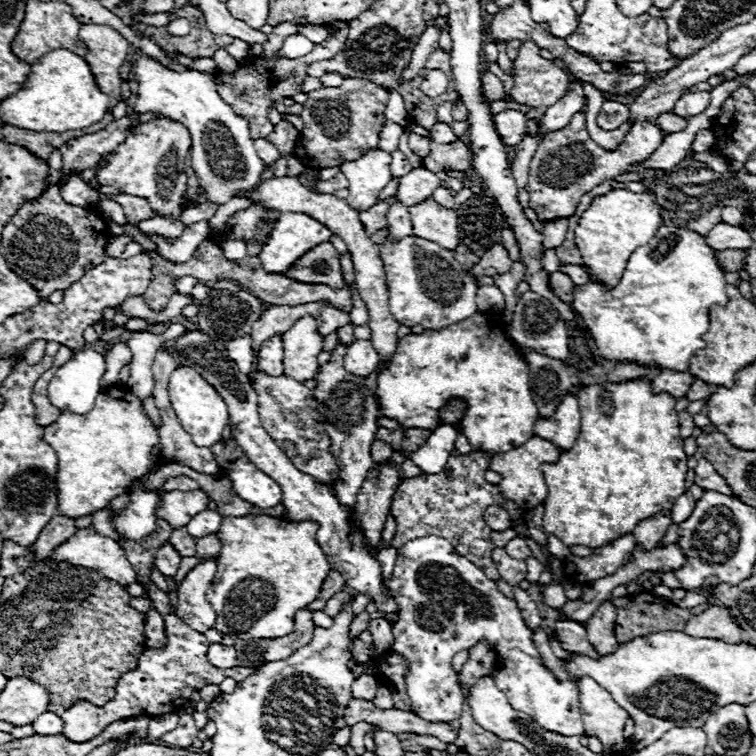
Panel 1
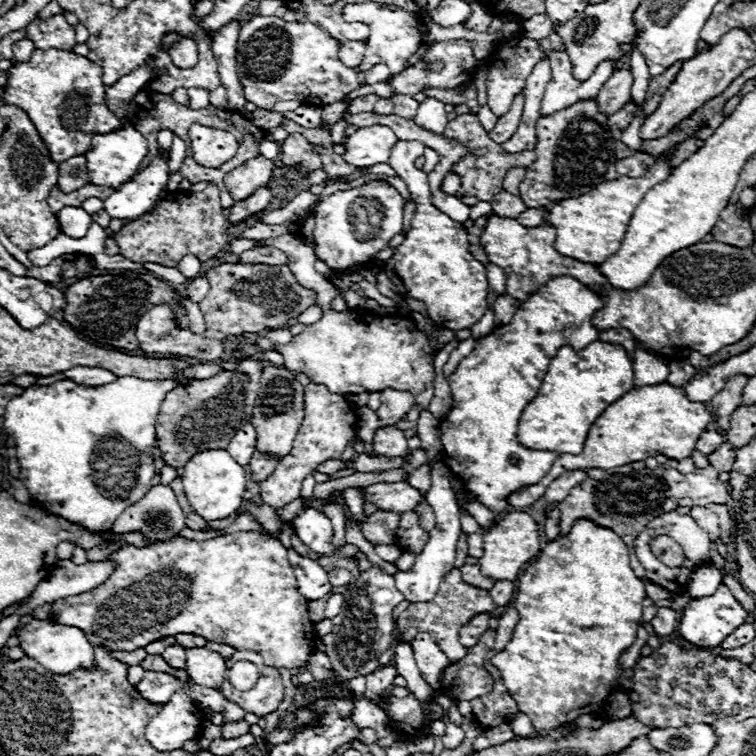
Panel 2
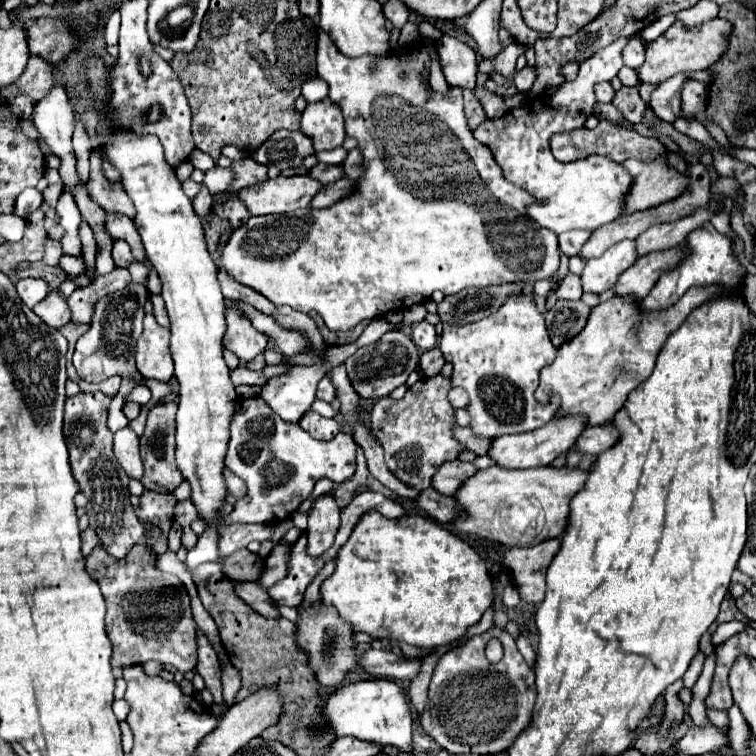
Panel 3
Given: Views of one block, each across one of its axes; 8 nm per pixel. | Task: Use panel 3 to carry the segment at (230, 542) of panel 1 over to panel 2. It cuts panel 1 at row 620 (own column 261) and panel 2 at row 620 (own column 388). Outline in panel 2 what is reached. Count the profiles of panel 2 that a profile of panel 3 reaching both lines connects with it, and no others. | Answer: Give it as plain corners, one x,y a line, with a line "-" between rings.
234,532
234,534
226,534
226,536
216,536
216,538
210,538
210,540
172,538
172,540
166,540
166,542
156,542
156,544
146,546
146,548
136,548
132,544
126,544
126,546
118,548
116,552
112,552
110,560
116,564
116,568
104,584
100,584
98,588
94,588
90,592
68,596
68,598
52,604
52,620
56,620
58,624
80,628
92,644
106,646
106,648
112,648
112,650
136,650
136,648
146,648
152,640
160,640
164,636
176,636
176,634
184,632
184,634
204,636
206,640
212,640
216,644
228,644
236,650
260,652
262,658
264,658
264,664
274,666
274,668
302,668
302,666
306,666
310,654
314,652
316,630
314,630
314,622
308,618
308,600
302,598
298,588
296,588
294,568
288,562
288,554
286,554
284,546
280,544
278,538
274,538
270,534
264,534
264,532

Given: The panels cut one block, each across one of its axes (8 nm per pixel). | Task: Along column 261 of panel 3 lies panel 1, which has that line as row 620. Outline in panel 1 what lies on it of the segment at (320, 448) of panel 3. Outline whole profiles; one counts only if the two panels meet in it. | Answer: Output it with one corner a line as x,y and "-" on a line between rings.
424,536
406,542
398,548
396,566
390,578
390,590
400,606
398,622
392,626
394,644
392,652
400,654
408,662
408,672
404,676
406,690
412,702
412,712
428,722
452,722
462,714
462,692
456,680
456,672
452,670
452,658
466,648
472,648
478,640
486,638
494,646
498,661
491,676
496,686
505,692
508,702
516,708
532,716
536,724
548,728
552,732
560,732
564,736
582,736
584,724
580,718
580,690
572,680
558,680
542,662
534,640
532,630
524,624
520,610
514,600
506,598
494,580
486,578
482,568
472,564
468,558
460,556
446,538
440,536

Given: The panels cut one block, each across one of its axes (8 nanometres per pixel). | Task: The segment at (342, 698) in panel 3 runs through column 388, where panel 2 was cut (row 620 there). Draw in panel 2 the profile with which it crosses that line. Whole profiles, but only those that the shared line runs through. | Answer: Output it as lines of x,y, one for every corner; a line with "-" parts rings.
720,584
720,588
706,598
694,598
682,612
678,632
688,642
700,646
700,648
716,648
722,644
726,636
730,636
740,624
744,624
748,618
748,612
740,606
740,602
732,596
732,592

